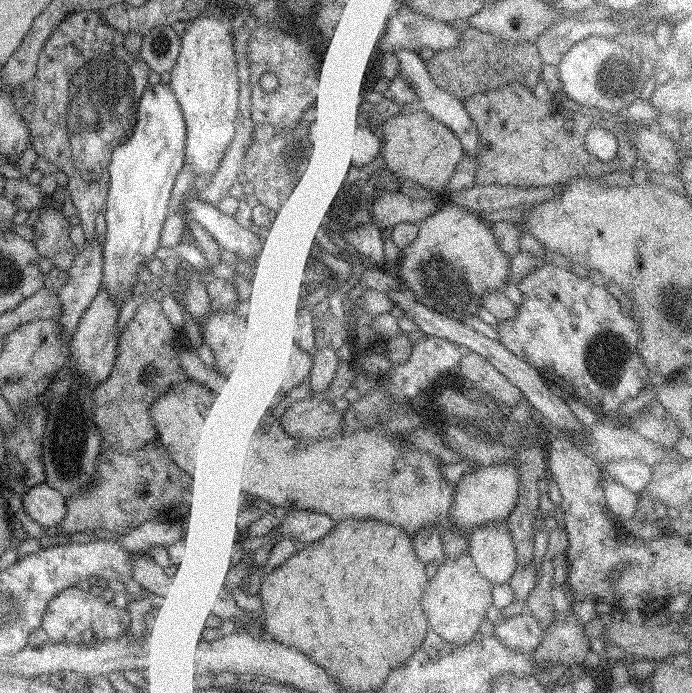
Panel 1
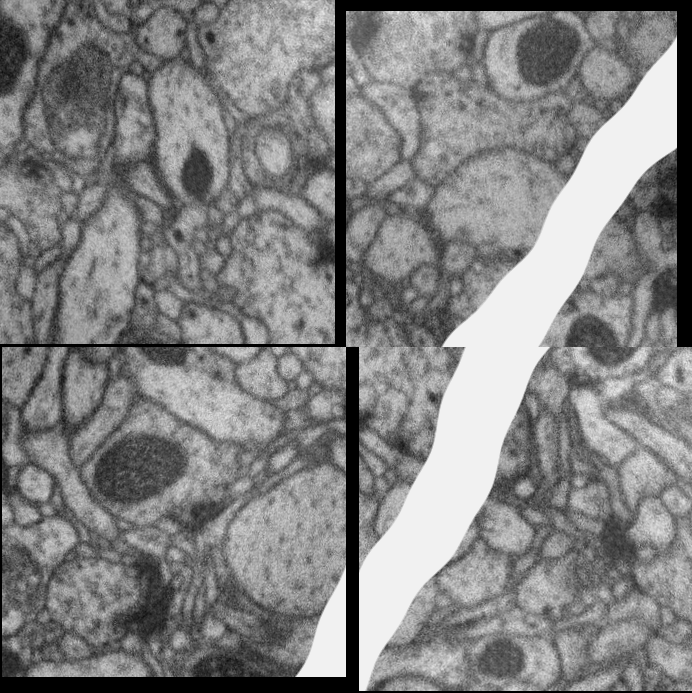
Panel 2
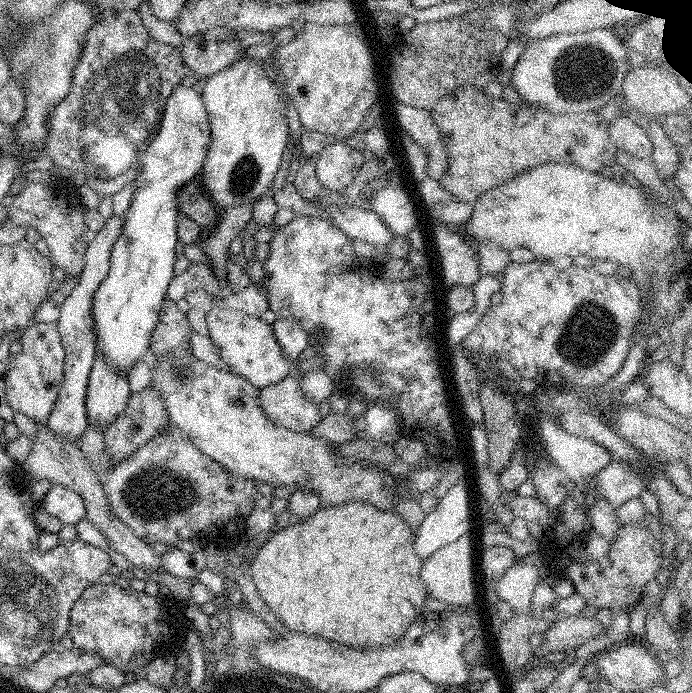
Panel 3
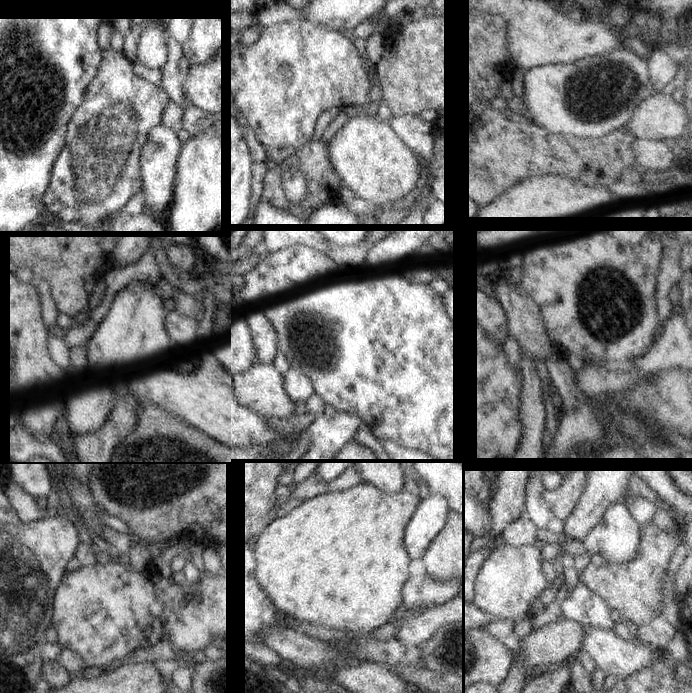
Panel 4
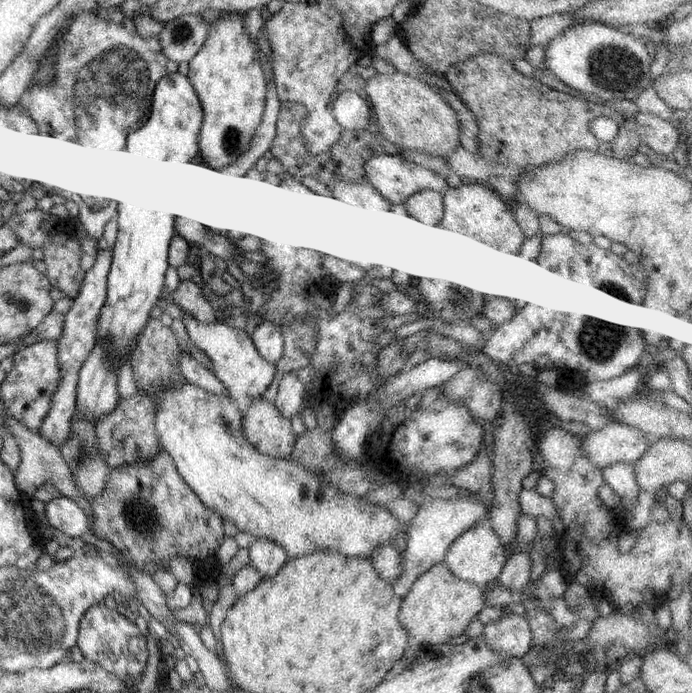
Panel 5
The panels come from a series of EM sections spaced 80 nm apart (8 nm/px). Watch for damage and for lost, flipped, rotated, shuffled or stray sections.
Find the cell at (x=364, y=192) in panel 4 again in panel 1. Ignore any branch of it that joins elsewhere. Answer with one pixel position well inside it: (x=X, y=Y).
(x=416, y=148)

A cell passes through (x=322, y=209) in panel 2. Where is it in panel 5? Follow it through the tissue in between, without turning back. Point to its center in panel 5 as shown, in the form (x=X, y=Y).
(x=391, y=177)

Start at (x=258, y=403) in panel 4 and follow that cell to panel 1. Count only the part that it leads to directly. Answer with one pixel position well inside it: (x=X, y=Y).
(x=308, y=418)

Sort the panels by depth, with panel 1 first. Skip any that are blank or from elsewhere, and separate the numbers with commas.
1, 5, 3, 2, 4

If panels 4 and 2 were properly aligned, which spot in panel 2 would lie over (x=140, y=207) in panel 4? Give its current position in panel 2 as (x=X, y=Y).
(x=119, y=146)

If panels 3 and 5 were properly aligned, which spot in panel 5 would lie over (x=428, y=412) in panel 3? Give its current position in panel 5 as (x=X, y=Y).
(x=382, y=439)

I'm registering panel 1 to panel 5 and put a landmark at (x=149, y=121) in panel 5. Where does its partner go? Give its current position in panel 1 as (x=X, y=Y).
(x=134, y=132)

